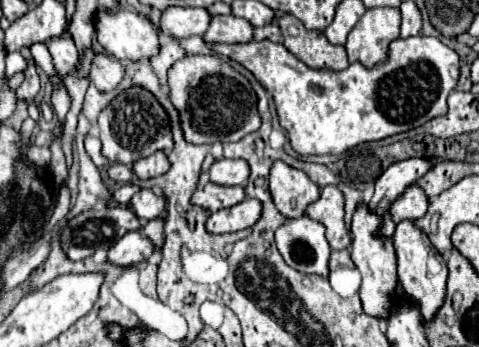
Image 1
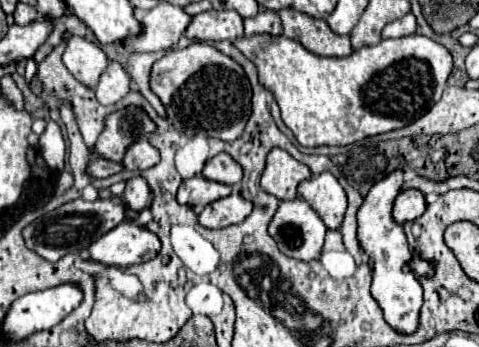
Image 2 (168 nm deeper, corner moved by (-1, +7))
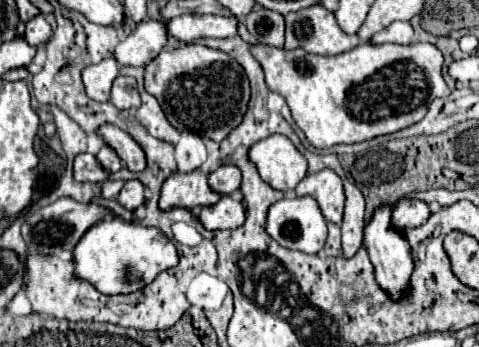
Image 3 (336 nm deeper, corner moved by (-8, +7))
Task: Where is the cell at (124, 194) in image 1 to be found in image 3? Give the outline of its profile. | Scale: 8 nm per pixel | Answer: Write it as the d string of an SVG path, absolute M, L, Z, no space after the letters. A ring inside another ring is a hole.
M106 179L104 183L102 183L102 197L104 199L114 199L118 193L120 193L120 189L122 189L122 185L124 185L124 181L110 181L110 179Z

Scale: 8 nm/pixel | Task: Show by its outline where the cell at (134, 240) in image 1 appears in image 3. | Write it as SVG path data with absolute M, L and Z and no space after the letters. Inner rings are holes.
M106 217L92 225L88 233L76 243L72 251L72 275L88 281L102 295L128 295L144 289L158 273L178 265L178 251L174 243L156 227L128 223L120 217Z

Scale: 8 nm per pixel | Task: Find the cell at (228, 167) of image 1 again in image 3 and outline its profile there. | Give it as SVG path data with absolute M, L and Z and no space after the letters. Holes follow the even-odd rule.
M222 165L220 169L208 175L208 183L212 191L220 195L232 195L240 187L240 181L242 181L240 171L234 165Z

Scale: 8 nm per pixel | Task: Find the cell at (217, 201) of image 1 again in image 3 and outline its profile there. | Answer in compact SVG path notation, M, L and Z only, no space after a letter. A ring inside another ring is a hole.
M196 169L190 173L170 173L162 185L158 207L160 211L170 211L176 207L194 209L204 205L214 205L220 199L208 185L206 175Z

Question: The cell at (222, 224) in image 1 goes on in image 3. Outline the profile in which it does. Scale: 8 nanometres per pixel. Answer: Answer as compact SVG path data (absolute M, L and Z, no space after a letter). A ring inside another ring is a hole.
M222 197L216 205L212 207L202 207L198 221L204 225L208 231L216 229L236 229L246 221L246 211L240 201L232 197Z

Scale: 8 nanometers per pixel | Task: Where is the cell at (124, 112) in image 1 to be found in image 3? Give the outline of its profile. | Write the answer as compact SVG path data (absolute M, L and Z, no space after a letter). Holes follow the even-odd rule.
M104 145L104 147L100 149L100 153L96 155L96 159L98 159L98 163L102 165L102 169L104 169L106 173L116 173L116 171L120 171L120 159L118 159L118 155L114 153L114 149L110 149L108 145Z

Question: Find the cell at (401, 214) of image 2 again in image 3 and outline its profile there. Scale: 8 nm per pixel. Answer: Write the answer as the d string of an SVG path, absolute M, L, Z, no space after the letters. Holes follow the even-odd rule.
M400 199L392 209L392 225L396 231L420 227L424 221L428 221L428 217L430 217L428 205L418 199Z

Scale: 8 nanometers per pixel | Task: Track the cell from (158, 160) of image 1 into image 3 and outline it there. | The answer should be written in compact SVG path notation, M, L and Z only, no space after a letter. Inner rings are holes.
M104 123L98 127L100 137L104 139L106 145L110 145L116 155L120 157L120 161L130 169L130 171L144 171L146 167L146 157L144 151L140 149L140 145L122 129L118 129L116 125Z

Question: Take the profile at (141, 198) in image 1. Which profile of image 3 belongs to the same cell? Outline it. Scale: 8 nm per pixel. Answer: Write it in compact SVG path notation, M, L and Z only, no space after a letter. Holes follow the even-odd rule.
M138 179L126 181L116 199L118 199L118 203L124 205L126 209L134 211L136 207L140 207L140 205L144 203L144 185L142 185Z

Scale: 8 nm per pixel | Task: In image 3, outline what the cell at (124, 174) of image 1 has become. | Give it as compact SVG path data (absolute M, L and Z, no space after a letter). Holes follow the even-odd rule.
M78 153L74 157L74 179L80 183L102 183L106 179L106 171L98 165L96 157L90 153Z

